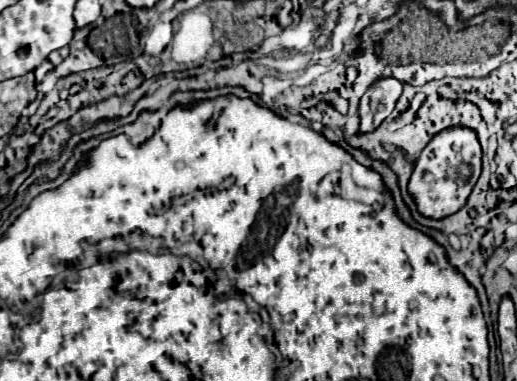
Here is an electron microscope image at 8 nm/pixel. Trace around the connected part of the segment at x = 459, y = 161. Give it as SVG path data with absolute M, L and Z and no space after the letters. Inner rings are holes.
M449 126L435 134L419 154L413 176L409 180L409 192L413 194L419 212L431 218L445 218L463 208L481 174L481 158L483 150L473 128Z

